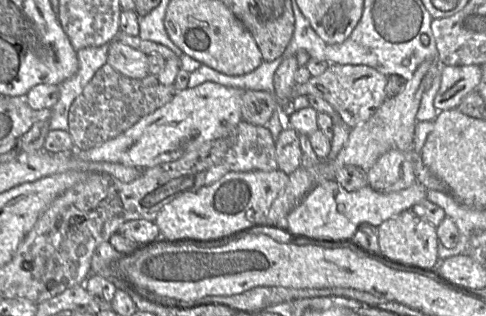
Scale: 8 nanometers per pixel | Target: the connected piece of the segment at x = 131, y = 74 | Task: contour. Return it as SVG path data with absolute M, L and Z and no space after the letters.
M117 38L109 44L107 63L120 74L132 79L143 79L150 74L148 55Z

